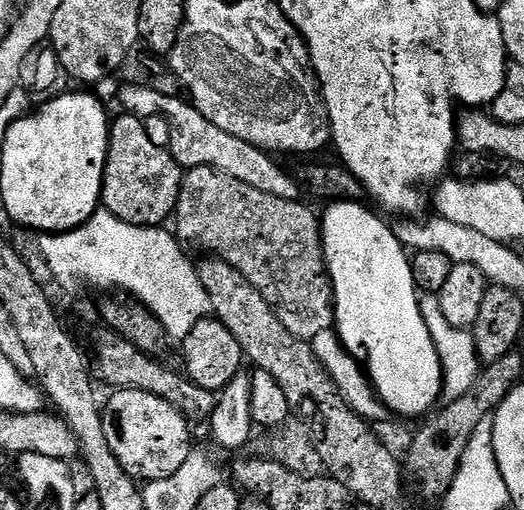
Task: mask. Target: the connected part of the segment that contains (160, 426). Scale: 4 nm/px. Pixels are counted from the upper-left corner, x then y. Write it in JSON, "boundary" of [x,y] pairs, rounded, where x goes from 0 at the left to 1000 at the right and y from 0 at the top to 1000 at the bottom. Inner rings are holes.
{"boundary":[[[227,761],[214,771],[208,786],[198,786],[193,818],[197,851],[204,851],[204,875],[219,898],[242,922],[242,929],[263,945],[282,945],[319,937],[357,906],[365,884],[361,873],[363,825],[326,788],[296,780],[273,765]]]}

